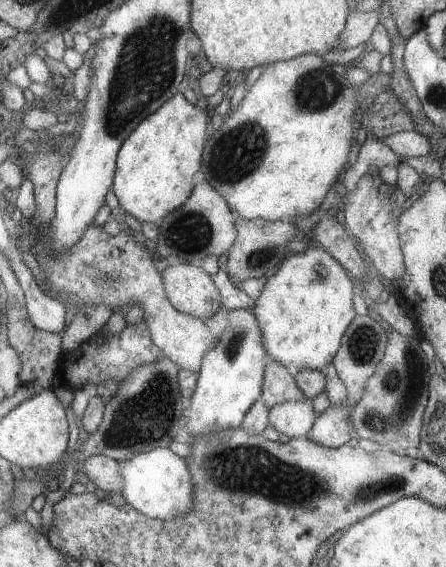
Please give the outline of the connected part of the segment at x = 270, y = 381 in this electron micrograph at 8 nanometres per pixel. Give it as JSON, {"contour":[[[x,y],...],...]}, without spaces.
{"contour":[[[270,359],[263,377],[263,391],[259,395],[270,409],[273,405],[306,399],[296,385],[291,371]]]}

